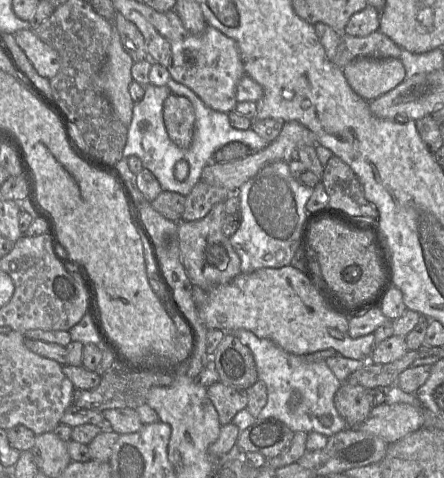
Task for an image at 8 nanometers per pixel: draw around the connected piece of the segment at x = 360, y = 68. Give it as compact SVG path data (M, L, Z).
M357 58L342 72L353 91L368 102L406 79L405 67L398 58Z

